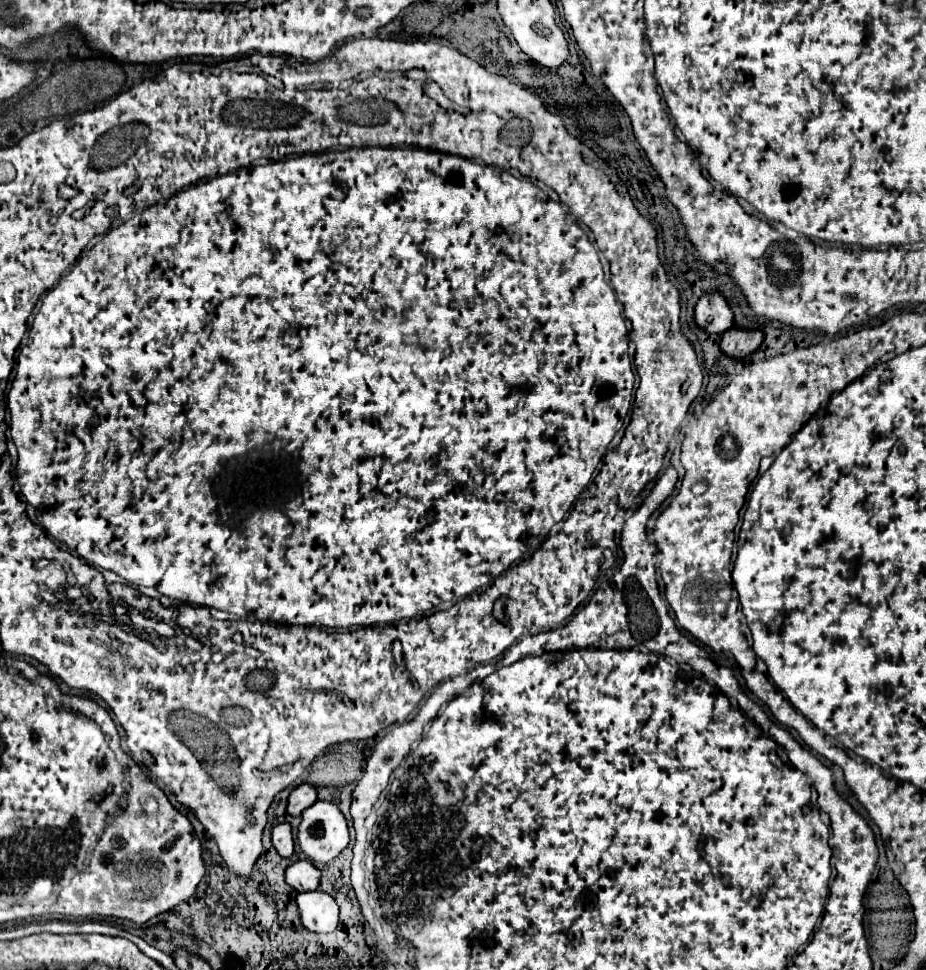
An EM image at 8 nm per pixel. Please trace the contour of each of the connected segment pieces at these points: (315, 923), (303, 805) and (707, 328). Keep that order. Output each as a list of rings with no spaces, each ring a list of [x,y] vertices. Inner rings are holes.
[[[302,892],[296,896],[296,904],[300,910],[300,922],[306,930],[316,934],[330,934],[338,926],[338,904],[336,900],[322,892]]]
[[[300,784],[290,792],[288,798],[288,814],[290,816],[300,816],[308,806],[316,802],[316,788],[310,784]]]
[[[706,294],[694,310],[694,320],[700,330],[706,334],[724,334],[732,328],[732,310],[728,302],[718,294]]]

